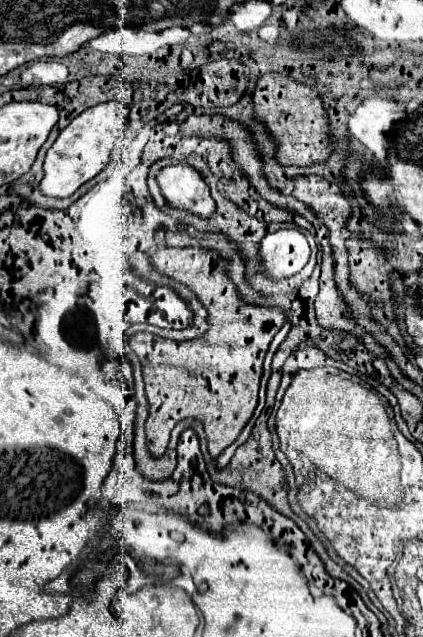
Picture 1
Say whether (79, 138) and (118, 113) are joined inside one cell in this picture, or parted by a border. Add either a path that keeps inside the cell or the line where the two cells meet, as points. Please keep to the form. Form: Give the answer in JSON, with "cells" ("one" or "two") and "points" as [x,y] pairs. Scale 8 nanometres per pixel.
{"cells":"one","points":[[101,130],[117,123]]}

